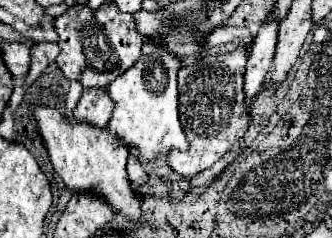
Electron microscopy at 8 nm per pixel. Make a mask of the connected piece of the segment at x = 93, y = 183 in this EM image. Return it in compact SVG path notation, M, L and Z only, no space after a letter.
M32 104L30 112L40 128L40 136L44 140L54 170L60 174L60 178L72 192L94 190L96 194L104 196L114 206L116 212L126 214L132 220L140 218L142 214L140 202L136 200L126 174L128 148L120 140L116 140L116 136L112 136L108 128L92 128L92 124L76 124L76 120L68 120L54 106Z

